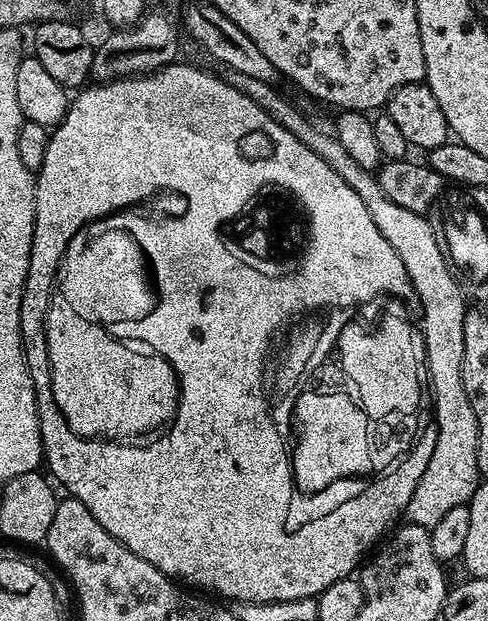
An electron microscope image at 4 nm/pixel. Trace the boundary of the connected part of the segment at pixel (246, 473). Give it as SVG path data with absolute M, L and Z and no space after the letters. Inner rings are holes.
M175 63L166 65L162 69L155 69L147 72L147 77L127 75L102 83L106 85L91 84L89 87L83 88L75 96L79 97L75 101L73 98L69 102L61 123L53 126L48 152L44 155L44 163L36 170L36 184L32 189L32 228L28 275L22 278L20 335L22 336L22 360L28 367L30 385L34 389L34 402L38 408L38 426L40 427L44 465L45 468L50 468L49 476L59 486L62 484L69 496L84 503L84 507L88 507L92 519L96 519L96 523L100 523L100 527L104 527L104 531L108 531L121 545L128 547L128 551L132 551L132 555L140 555L140 559L144 559L144 563L152 563L152 567L160 570L165 577L173 577L175 581L185 583L190 587L197 587L199 590L207 589L207 591L202 591L210 595L217 595L219 598L231 597L231 602L234 603L239 601L272 603L273 601L317 597L324 591L324 587L332 587L332 583L351 576L363 564L367 554L403 520L408 507L408 499L412 499L412 491L416 491L416 483L420 483L420 478L423 477L424 470L428 467L428 459L432 459L432 451L436 451L437 424L429 423L430 425L424 426L422 430L420 428L417 430L410 448L404 454L404 460L395 464L391 468L390 474L387 477L382 477L382 481L378 481L378 485L338 485L338 489L334 489L334 493L330 493L330 497L326 497L326 493L322 493L322 497L314 497L314 501L302 501L302 505L294 505L294 509L290 509L290 513L282 513L282 505L290 505L292 471L286 465L286 456L284 456L281 443L278 442L278 433L274 433L274 428L270 426L270 417L266 417L266 405L262 402L262 385L214 385L214 372L212 371L216 369L218 359L226 355L228 341L232 341L234 337L244 337L248 333L246 329L256 327L259 325L259 321L272 321L272 319L282 317L282 321L278 321L278 325L294 325L294 321L298 321L298 317L294 317L294 313L302 313L304 307L333 303L334 301L358 301L371 297L374 293L381 293L383 289L390 294L391 298L408 297L410 299L414 297L414 288L408 279L408 271L404 267L404 263L400 263L400 255L396 255L396 251L392 251L392 243L388 243L388 239L384 239L384 235L380 235L376 223L372 223L372 215L368 215L368 207L364 207L360 195L356 195L356 191L352 191L352 187L348 187L348 183L344 183L344 179L340 179L340 175L336 175L336 171L332 171L332 167L328 167L328 163L324 163L324 159L320 155L316 155L308 147L304 147L304 143L300 143L300 139L296 139L296 135L292 135L292 131L288 131L280 123L276 123L276 119L272 119L272 115L268 115L259 105L252 103L252 99L248 99L248 95L244 95L235 85L231 85L225 76L217 77L216 74L209 73L206 69L197 69L194 65L182 64ZM218 158L224 158L228 165L234 165L238 161L240 166L246 168L248 171L246 185L250 187L257 187L264 181L271 180L290 186L290 190L294 190L295 193L302 193L302 201L306 201L306 209L310 209L310 217L314 217L314 249L310 249L310 257L306 257L306 265L302 265L302 273L298 273L298 277L266 277L266 265L258 265L258 273L254 273L254 269L250 269L250 265L246 265L246 261L238 261L238 249L234 249L232 242L222 239L220 223L224 223L228 217L232 217L234 211L248 201L248 197L244 196L244 199L236 201L226 195L224 190L230 184L230 179L218 171ZM165 185L175 185L177 189L185 191L189 195L185 209L172 211L168 203L155 203L154 205L139 203L138 200L148 194L150 188L164 187ZM116 212L128 219L127 225L130 225L130 229L134 229L134 233L138 233L138 241L142 241L142 245L146 245L146 249L150 249L150 257L154 257L154 265L158 265L158 281L162 281L162 305L158 305L158 309L154 309L154 313L150 313L150 317L146 317L146 321L138 321L138 325L126 325L126 337L142 337L142 341L150 341L151 351L159 353L161 357L166 357L178 376L178 409L174 413L172 427L165 430L166 437L160 438L159 441L151 440L142 449L138 449L133 443L87 439L76 435L76 431L72 431L72 427L66 422L60 407L56 405L56 399L52 393L50 360L46 346L46 312L50 306L51 292L56 285L54 276L58 273L58 264L61 263L62 257L67 256L68 243L77 237L79 231L86 227L89 220ZM262 281L266 281L266 285L270 285L270 293L262 293L262 289L266 289L266 285L262 285ZM302 513L310 513L310 521L306 521L306 517L302 517ZM280 521L286 521L286 525L294 525L294 529L298 529L298 533L282 534Z

